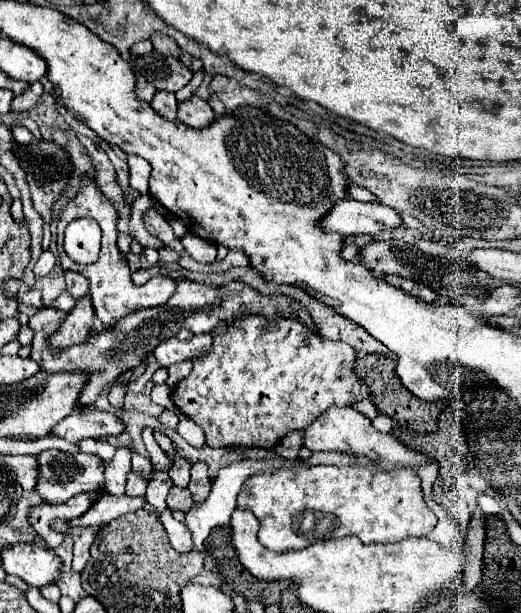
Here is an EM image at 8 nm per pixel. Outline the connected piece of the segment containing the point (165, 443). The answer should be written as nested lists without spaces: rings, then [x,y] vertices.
[[[153,429],[153,431],[155,431],[153,435],[155,435],[155,441],[159,443],[159,447],[161,447],[163,451],[169,451],[169,453],[173,453],[175,457],[179,457],[179,455],[177,455],[177,449],[175,449],[175,445],[173,445],[173,441],[171,441],[167,435],[163,435],[159,429]]]

